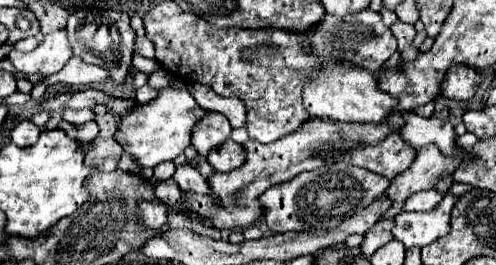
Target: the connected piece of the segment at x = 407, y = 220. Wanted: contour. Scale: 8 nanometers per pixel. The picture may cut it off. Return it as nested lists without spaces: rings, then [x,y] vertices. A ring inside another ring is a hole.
[[[446,193],[432,211],[404,211],[394,219],[392,235],[406,249],[426,247],[450,231],[450,211],[456,197]]]

